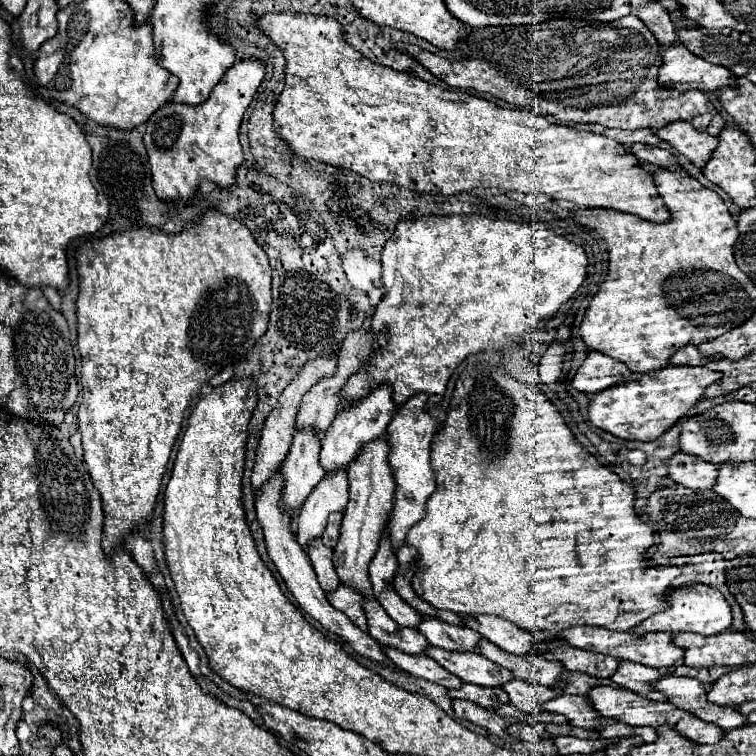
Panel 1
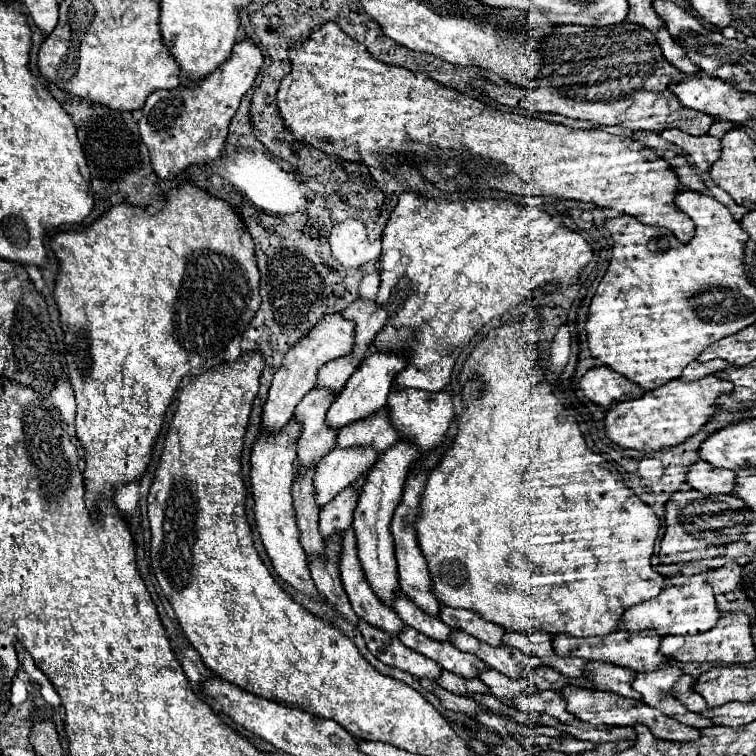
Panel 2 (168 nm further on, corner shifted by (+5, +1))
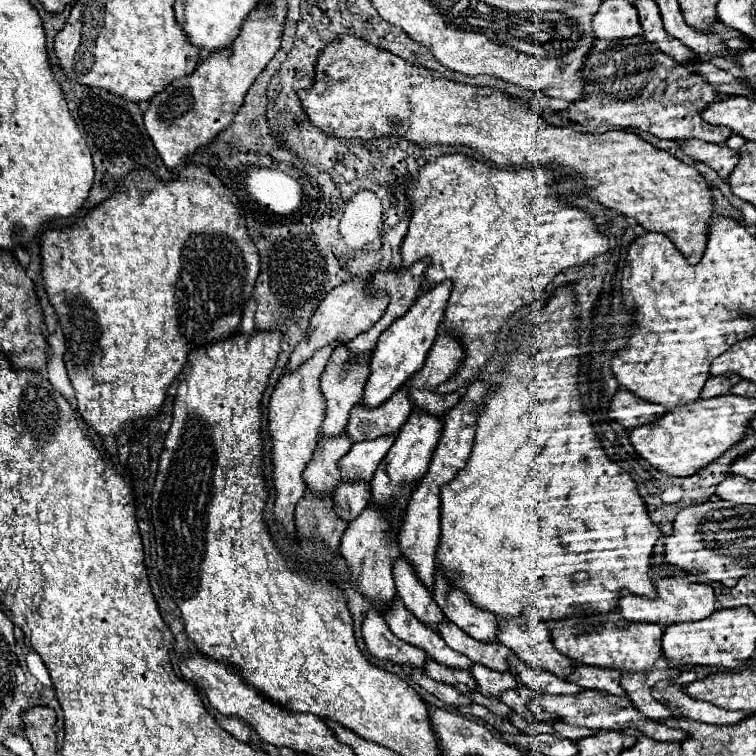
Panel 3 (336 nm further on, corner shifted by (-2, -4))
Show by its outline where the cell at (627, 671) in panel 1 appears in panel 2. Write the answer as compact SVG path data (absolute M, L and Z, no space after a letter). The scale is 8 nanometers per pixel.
M589 662L585 668L585 676L593 682L593 686L597 690L607 690L607 692L615 692L615 694L621 694L627 698L641 700L641 696L631 688L631 680L635 674L629 668Z

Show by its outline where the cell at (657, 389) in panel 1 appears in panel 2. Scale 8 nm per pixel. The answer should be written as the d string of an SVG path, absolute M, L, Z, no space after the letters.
M705 376L697 382L671 380L657 390L645 392L637 400L613 404L613 408L609 408L605 414L607 436L621 448L643 450L647 454L677 446L701 432L701 428L713 418L717 410L715 400L721 394L729 394L731 390L733 390L731 382L719 380L715 376Z

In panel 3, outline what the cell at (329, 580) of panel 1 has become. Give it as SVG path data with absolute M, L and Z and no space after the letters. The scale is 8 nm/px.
M346 435L342 437L328 437L328 441L318 441L312 461L304 469L304 483L310 493L322 497L332 495L340 481L338 459L344 457L352 447Z

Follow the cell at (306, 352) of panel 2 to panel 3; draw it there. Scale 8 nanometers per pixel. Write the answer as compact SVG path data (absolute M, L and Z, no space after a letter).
M350 279L344 285L336 287L322 301L320 311L316 311L314 317L312 317L312 323L308 327L306 339L300 341L298 347L292 351L292 357L290 357L284 373L294 373L304 361L308 361L316 351L320 351L326 345L336 347L336 345L344 345L344 343L352 341L358 333L370 329L380 319L380 315L384 313L386 305L388 305L388 297L384 297L384 295L368 297L366 295L366 283L368 283L368 279Z

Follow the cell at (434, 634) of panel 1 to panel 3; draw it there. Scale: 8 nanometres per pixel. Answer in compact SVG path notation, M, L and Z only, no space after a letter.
M400 557L394 561L392 571L394 571L394 583L396 583L398 597L404 601L406 609L420 623L436 631L438 625L446 621L446 617L444 613L440 613L440 607L432 601L432 595L428 593L428 589L424 589L424 585L420 585L416 577L412 577L412 569L408 569L408 563L400 561Z

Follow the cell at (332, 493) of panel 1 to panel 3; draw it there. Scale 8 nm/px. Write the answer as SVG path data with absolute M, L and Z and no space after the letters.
M378 437L376 441L364 441L352 445L352 449L340 459L342 481L372 481L378 463L392 447L394 437Z

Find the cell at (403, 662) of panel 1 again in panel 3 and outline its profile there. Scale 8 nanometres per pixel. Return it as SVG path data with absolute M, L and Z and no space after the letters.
M372 611L366 613L366 619L362 623L362 635L372 657L394 661L398 665L424 669L426 653L422 649L416 649L414 645L408 645L406 641L400 641L390 631L384 617L380 617L378 613L372 613Z

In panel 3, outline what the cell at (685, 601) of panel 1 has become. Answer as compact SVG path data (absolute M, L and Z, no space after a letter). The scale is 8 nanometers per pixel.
M662 581L656 585L658 597L646 599L632 595L628 591L620 593L620 613L626 621L632 623L656 623L660 627L668 627L674 623L686 623L686 621L700 621L710 617L716 611L716 595L714 589L708 583L686 583L686 581Z

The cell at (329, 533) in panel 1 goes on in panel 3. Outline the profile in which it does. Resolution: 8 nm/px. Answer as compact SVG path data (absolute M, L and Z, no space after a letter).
M342 483L336 489L334 503L336 503L336 515L350 523L356 519L370 501L370 485L368 483Z

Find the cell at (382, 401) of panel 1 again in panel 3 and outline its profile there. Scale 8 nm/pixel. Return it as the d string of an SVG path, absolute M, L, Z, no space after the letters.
M444 281L444 285L436 285L436 289L424 291L416 303L408 309L406 315L402 315L396 325L390 325L382 335L380 335L380 345L376 345L376 353L372 353L370 359L370 375L364 387L364 395L360 405L374 409L380 407L384 401L390 399L394 391L398 391L412 373L420 371L424 367L424 361L432 349L432 343L436 341L438 329L440 329L440 313L444 313L444 305L448 301L452 285Z

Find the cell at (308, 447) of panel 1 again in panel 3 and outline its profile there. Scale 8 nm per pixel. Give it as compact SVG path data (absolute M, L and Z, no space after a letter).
M340 345L340 349L334 349L320 377L320 391L326 401L326 417L318 431L320 437L340 437L350 409L360 403L360 389L364 389L368 365L360 365L356 373L344 373L344 361L348 361L348 347Z

